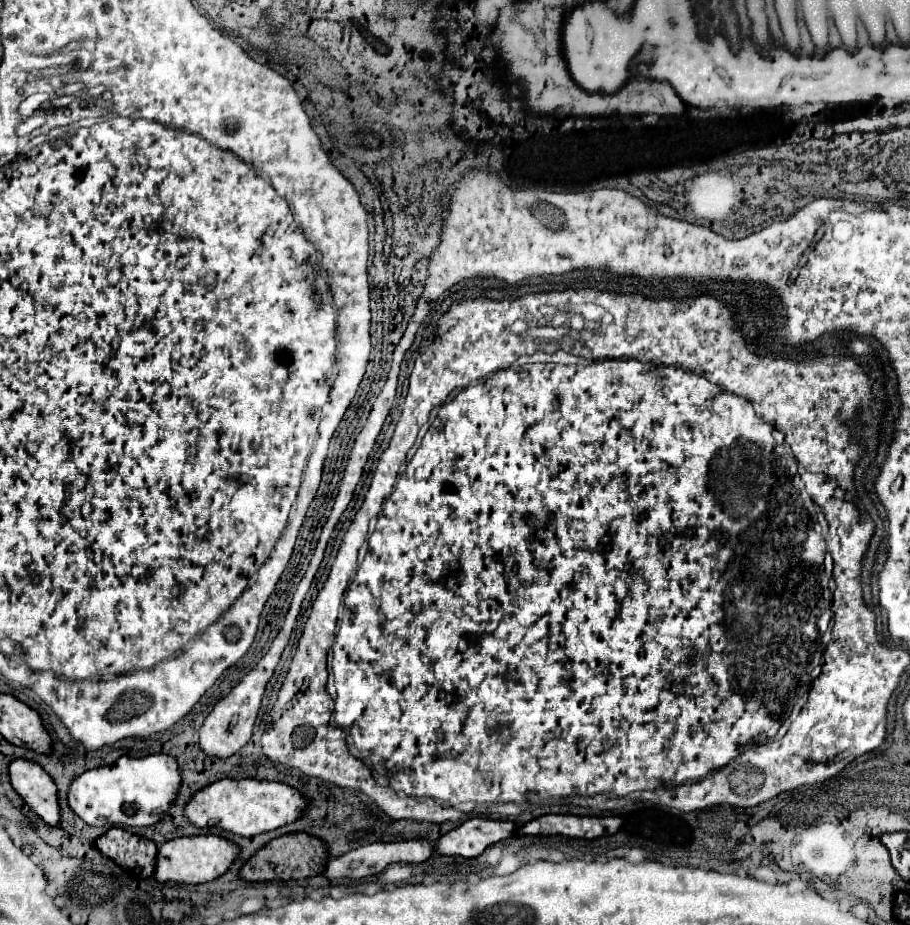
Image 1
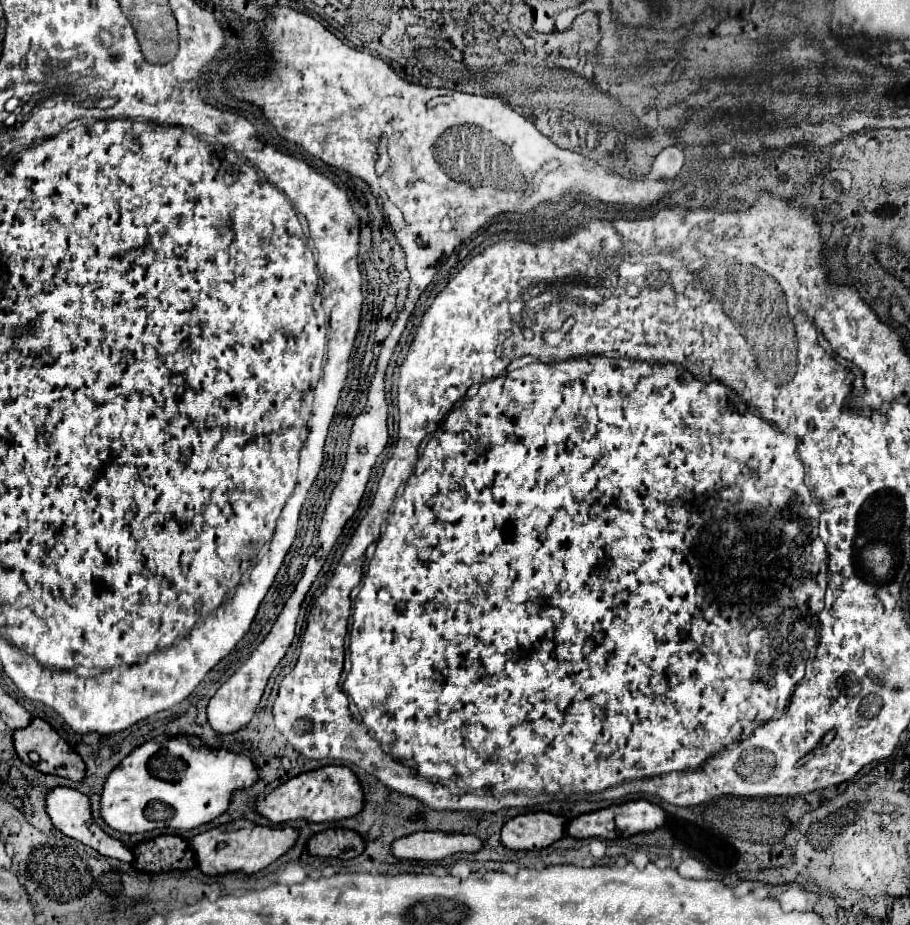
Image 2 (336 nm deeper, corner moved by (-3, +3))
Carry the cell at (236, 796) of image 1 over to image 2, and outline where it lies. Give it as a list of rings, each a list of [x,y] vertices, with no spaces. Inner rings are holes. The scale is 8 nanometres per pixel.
[[[324,766],[320,770],[304,772],[288,782],[280,784],[266,796],[258,798],[254,810],[274,824],[284,824],[290,820],[306,820],[306,822],[334,822],[342,818],[350,818],[362,810],[364,796],[362,788],[346,766]]]

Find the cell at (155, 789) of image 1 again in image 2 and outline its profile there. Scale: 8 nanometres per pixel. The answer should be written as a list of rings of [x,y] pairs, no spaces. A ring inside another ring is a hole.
[[[158,736],[148,740],[146,744],[132,750],[112,772],[110,778],[104,782],[100,812],[104,822],[118,832],[136,834],[136,832],[150,832],[158,828],[178,828],[178,830],[192,830],[200,824],[206,824],[220,816],[230,802],[234,790],[252,786],[258,780],[254,764],[240,754],[206,748],[196,736]]]

